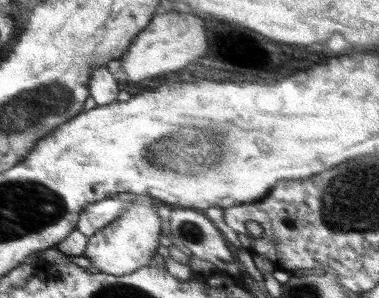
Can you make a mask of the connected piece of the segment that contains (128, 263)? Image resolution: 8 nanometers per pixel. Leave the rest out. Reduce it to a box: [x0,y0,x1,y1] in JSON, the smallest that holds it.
[83,199,159,276]

